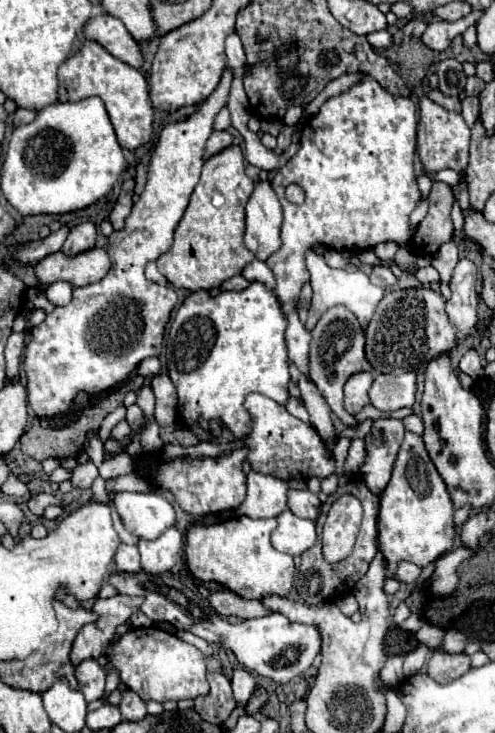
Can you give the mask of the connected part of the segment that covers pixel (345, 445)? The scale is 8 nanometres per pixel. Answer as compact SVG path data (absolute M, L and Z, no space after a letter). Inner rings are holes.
M352 440L337 441L334 446L333 454L334 458L336 458L336 474L338 474L338 476L344 472L342 466L344 466L344 460L346 460L346 456L348 456L350 442L352 442Z

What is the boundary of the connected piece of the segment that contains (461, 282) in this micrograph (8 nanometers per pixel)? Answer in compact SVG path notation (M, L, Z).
M460 258L450 278L452 296L446 302L446 312L450 316L450 322L460 330L458 338L468 338L478 320L476 318L476 306L478 306L476 276L478 276L476 264L468 258Z

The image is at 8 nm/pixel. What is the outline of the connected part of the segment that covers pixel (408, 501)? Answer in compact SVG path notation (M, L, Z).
M406 432L378 512L378 550L386 558L386 578L396 578L398 562L412 562L420 568L432 564L454 548L456 538L454 504L450 502L446 484L428 458L422 438Z

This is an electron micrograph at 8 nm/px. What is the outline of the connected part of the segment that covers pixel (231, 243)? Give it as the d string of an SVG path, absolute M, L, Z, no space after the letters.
M232 144L204 162L198 186L190 196L190 204L178 222L172 248L158 258L158 270L176 288L210 290L224 280L242 272L254 260L244 246L244 206L254 192L254 182L246 176L246 162L240 146Z

